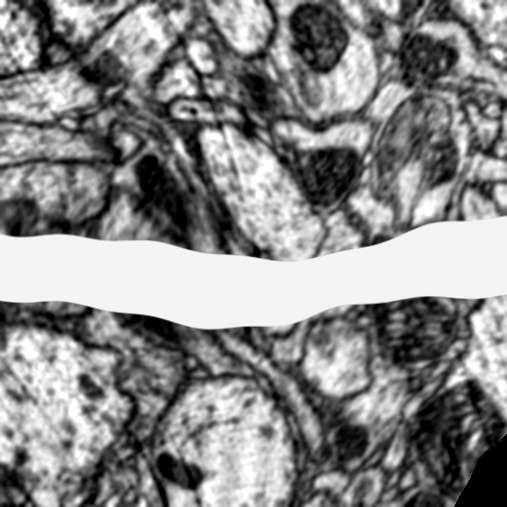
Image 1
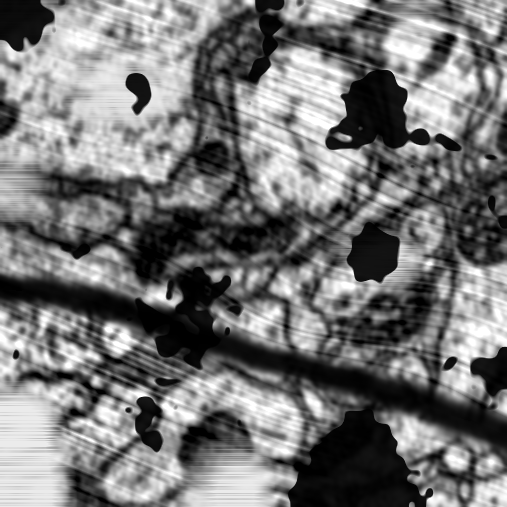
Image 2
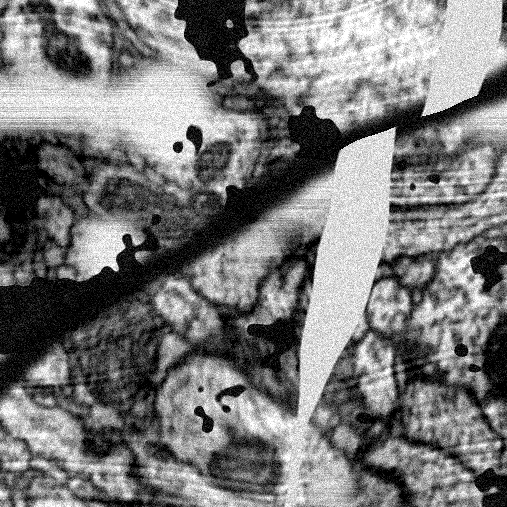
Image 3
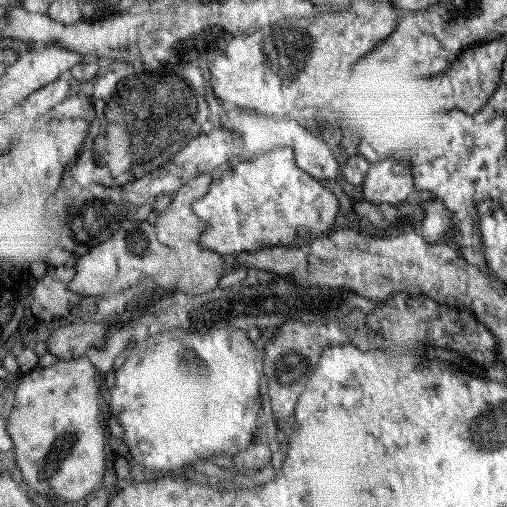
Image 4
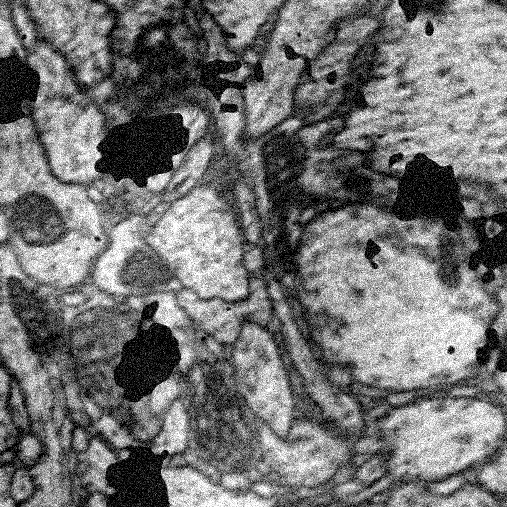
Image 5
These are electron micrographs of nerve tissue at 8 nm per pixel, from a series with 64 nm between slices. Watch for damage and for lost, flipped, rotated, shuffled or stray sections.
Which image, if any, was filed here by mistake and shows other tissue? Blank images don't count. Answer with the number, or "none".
none

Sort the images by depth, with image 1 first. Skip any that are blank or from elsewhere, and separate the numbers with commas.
1, 5, 2, 4, 3

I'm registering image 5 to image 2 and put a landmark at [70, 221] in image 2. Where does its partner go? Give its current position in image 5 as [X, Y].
[312, 89]

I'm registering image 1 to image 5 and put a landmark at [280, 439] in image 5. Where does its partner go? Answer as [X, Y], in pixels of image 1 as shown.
[379, 385]

